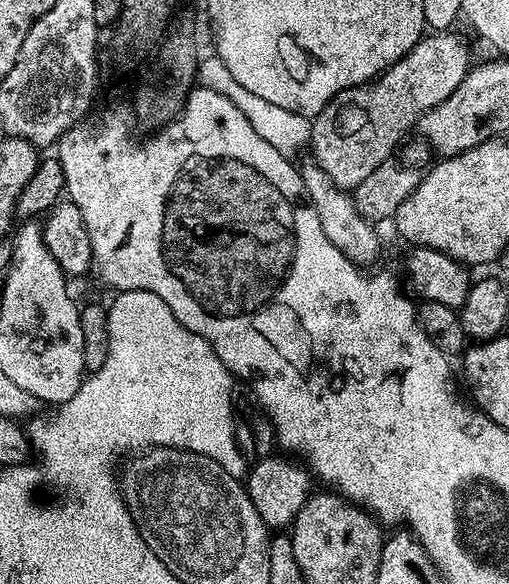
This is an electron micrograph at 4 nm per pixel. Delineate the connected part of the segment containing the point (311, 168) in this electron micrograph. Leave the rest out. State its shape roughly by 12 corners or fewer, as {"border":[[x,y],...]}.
{"border":[[314,160],[299,163],[326,240],[356,266],[380,254],[377,227]]}

